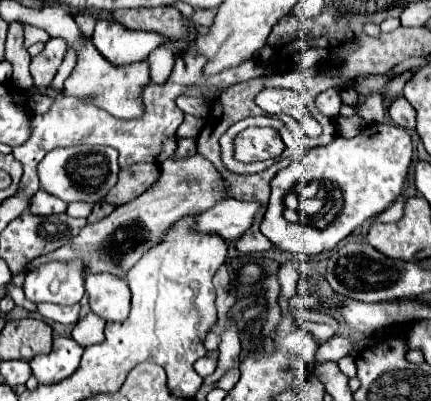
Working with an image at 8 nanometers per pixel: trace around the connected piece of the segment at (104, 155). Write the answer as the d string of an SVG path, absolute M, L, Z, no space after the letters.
M65 146L55 148L45 154L45 158L37 164L37 176L41 182L41 190L61 198L63 202L101 202L107 192L115 186L119 174L117 152L109 146Z

